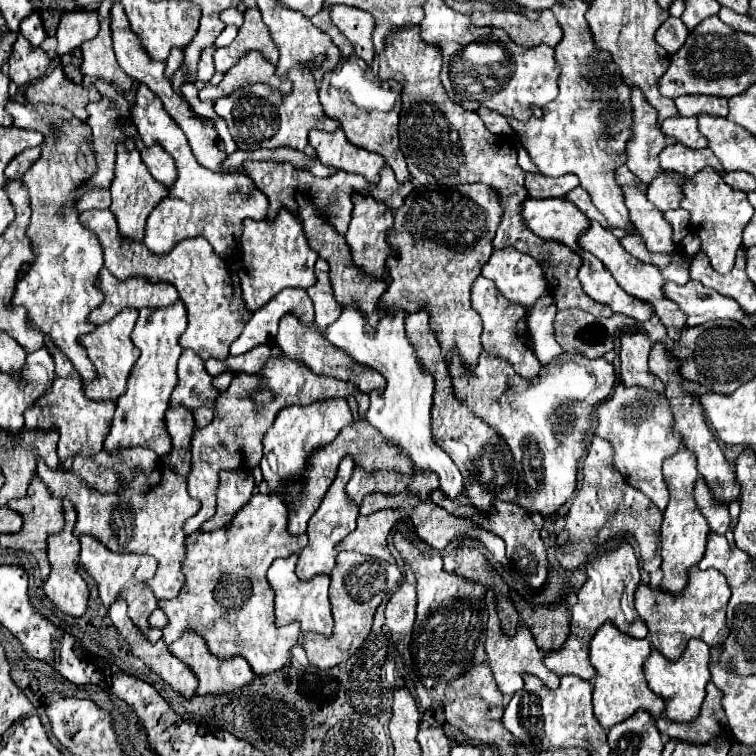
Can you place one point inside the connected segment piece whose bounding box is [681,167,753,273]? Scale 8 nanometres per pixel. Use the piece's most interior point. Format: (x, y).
(719, 214)

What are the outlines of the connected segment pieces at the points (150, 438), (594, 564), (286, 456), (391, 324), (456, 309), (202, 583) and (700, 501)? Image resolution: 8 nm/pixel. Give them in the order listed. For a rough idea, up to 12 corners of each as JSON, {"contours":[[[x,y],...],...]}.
{"contours":[[[181,299],[143,307],[141,349],[105,449],[169,455],[165,411],[177,385]],[[629,543],[587,563],[571,633],[545,655],[559,677],[595,679],[589,643],[607,619],[647,637]],[[345,399],[283,407],[263,439],[269,487],[301,477],[353,423]],[[347,305],[325,339],[387,385],[367,421],[455,499],[463,477],[433,441],[433,375],[405,313],[367,331]],[[419,187],[393,211],[383,311],[429,311],[471,369],[471,285],[493,253],[499,193]],[[277,495],[185,539],[185,585],[159,601],[163,639],[205,635],[255,675],[289,661],[265,579],[303,551]],[[702,477],[694,497],[710,531],[725,535],[731,523],[729,507],[715,501]]]}

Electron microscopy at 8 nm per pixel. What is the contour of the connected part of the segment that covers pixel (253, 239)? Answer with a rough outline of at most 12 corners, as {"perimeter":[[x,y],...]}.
{"perimeter":[[291,211],[245,219],[249,311],[315,283],[317,253]]}

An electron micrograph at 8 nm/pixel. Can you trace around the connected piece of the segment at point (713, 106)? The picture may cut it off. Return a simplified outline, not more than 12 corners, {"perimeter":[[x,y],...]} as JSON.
{"perimeter":[[711,95],[675,99],[683,117],[727,117],[727,101]]}

